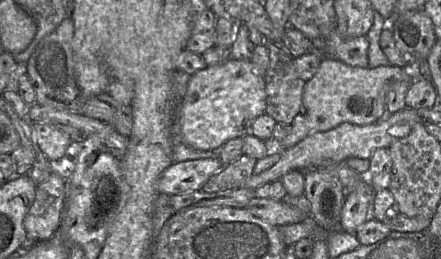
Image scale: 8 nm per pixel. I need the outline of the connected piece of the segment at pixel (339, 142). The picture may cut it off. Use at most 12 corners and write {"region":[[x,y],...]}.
{"region":[[405,108],[372,124],[344,122],[283,150],[252,174],[255,190],[291,170],[370,159],[425,121]]}

